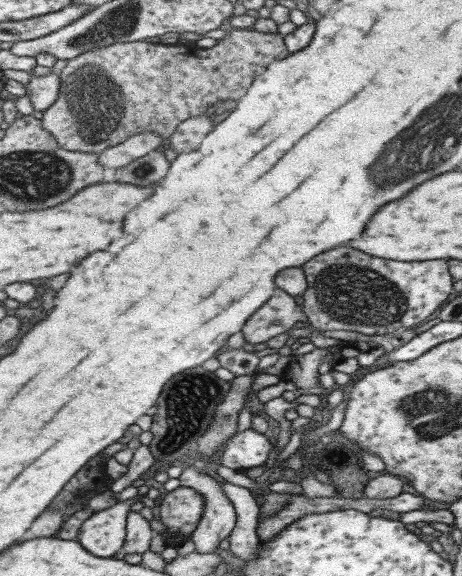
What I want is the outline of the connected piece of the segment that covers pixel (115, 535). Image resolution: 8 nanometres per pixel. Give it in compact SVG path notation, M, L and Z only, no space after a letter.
M119 501L108 509L94 512L82 525L78 541L99 558L112 558L122 550L126 537L126 518L132 501Z

